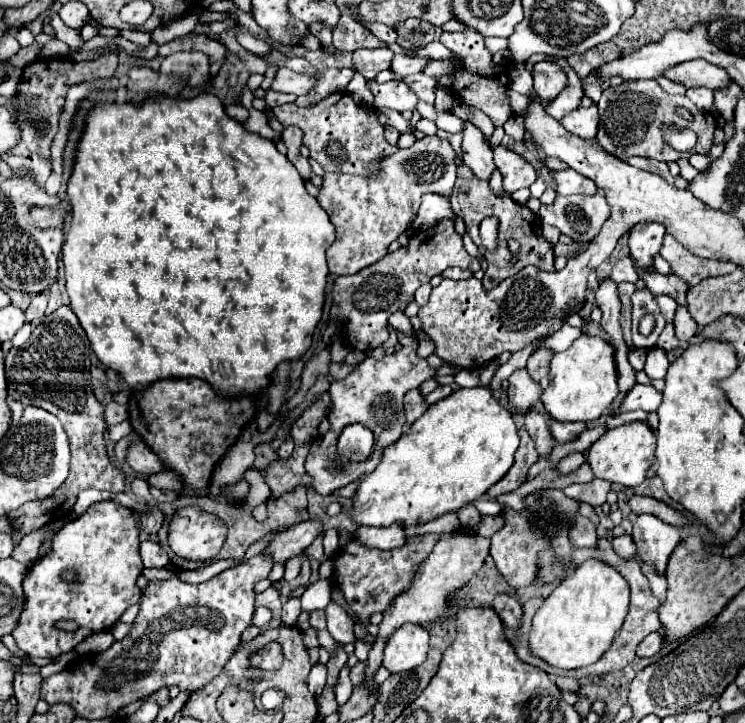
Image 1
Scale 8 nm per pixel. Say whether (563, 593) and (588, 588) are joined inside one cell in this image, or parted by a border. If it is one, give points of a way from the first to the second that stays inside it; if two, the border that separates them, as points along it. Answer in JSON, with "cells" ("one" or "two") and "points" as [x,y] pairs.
{"cells":"one","points":[[576,589]]}

